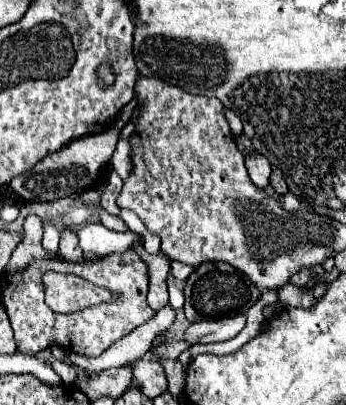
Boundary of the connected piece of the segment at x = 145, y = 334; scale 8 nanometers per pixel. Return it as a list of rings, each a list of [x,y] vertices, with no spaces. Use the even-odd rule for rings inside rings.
[[[167,304],[161,310],[157,310],[157,314],[151,320],[147,320],[145,324],[135,328],[131,334],[117,340],[101,356],[85,358],[85,356],[69,352],[69,358],[75,366],[79,366],[83,370],[89,370],[89,372],[101,372],[101,370],[107,370],[107,368],[115,368],[115,366],[135,362],[135,360],[139,360],[141,356],[147,354],[147,350],[151,348],[151,342],[159,334],[163,334],[173,322],[175,322],[175,310]]]

